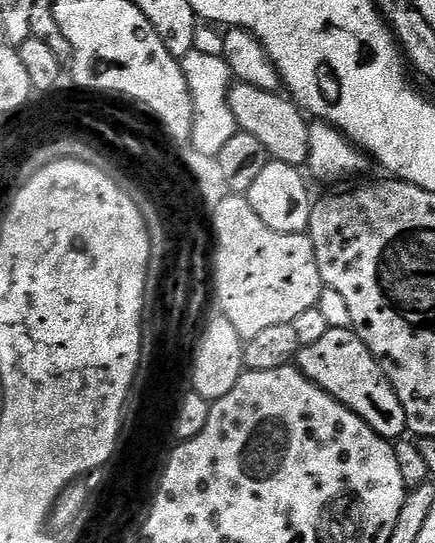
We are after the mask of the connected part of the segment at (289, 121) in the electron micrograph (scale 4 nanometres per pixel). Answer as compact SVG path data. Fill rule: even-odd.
M237 82L229 89L229 108L234 113L238 127L256 136L263 143L263 148L267 148L272 161L298 168L308 163L311 152L310 123L301 107L284 93L263 92L263 88L251 88L251 84Z

